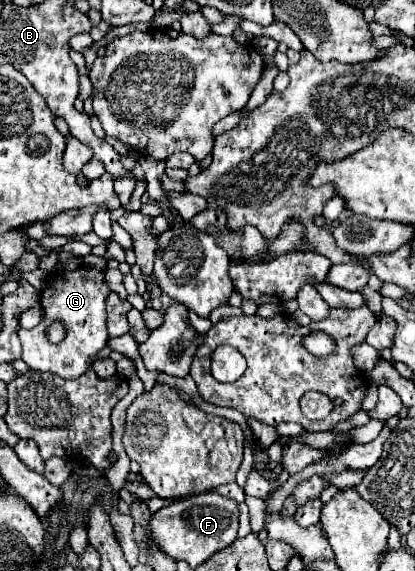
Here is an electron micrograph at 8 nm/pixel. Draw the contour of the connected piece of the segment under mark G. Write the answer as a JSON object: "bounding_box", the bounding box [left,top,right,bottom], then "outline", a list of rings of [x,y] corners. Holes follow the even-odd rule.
{"bounding_box":[19,266,109,378],"outline":[[[81,266],[73,272],[51,274],[45,280],[45,288],[41,292],[41,308],[43,320],[31,330],[19,330],[19,340],[23,344],[21,360],[27,362],[37,372],[53,372],[59,378],[79,378],[85,374],[95,356],[103,350],[109,340],[107,334],[107,314],[105,314],[105,298],[109,288],[105,284],[105,274],[97,268]],[[61,320],[67,326],[67,338],[61,344],[49,344],[43,336],[43,328],[51,322]]]}

